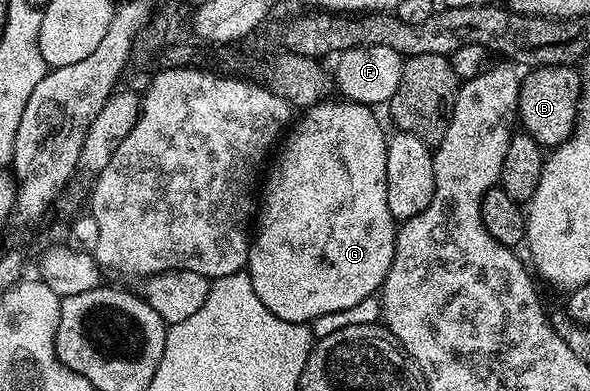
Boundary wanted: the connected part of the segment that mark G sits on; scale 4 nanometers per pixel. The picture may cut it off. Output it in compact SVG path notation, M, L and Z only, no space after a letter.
M346 100L335 101L318 102L316 106L306 107L300 113L303 114L300 118L298 115L297 121L290 127L289 133L282 139L281 145L274 155L275 163L273 163L273 158L261 186L261 205L257 210L257 225L254 227L253 237L249 242L245 270L253 280L253 292L257 292L257 296L261 296L261 304L265 304L265 308L269 308L269 312L273 312L273 316L277 316L281 320L311 324L314 323L314 318L327 318L330 314L343 314L346 310L361 305L374 290L376 293L382 287L385 276L393 264L397 223L389 212L389 200L385 196L385 156L387 155L388 135L383 134L383 126L375 119L374 112L376 111L370 105Z

